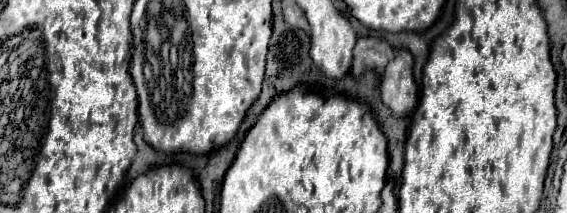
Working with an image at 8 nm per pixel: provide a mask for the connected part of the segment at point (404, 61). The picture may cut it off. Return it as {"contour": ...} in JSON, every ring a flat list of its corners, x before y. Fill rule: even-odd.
{"contour":[[397,48,395,58,387,64,381,82,381,100,391,108,393,116,409,116,415,110,417,84,409,50]]}

